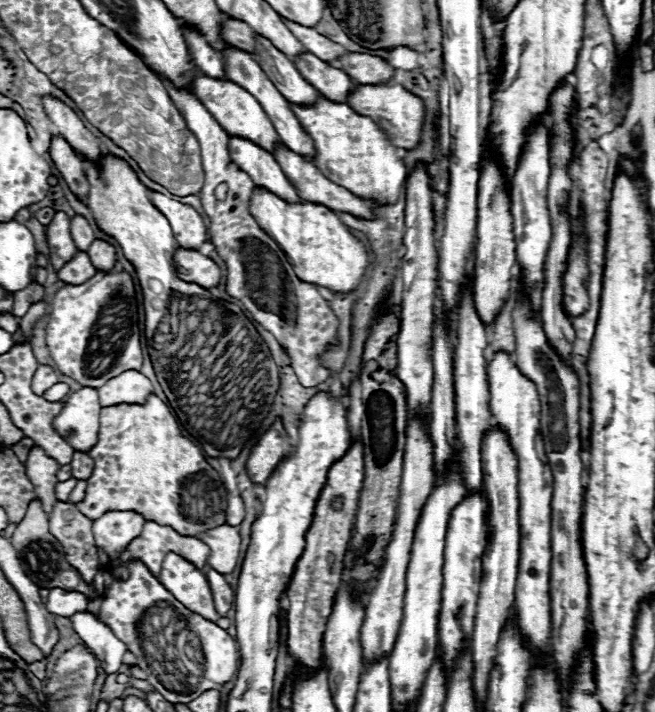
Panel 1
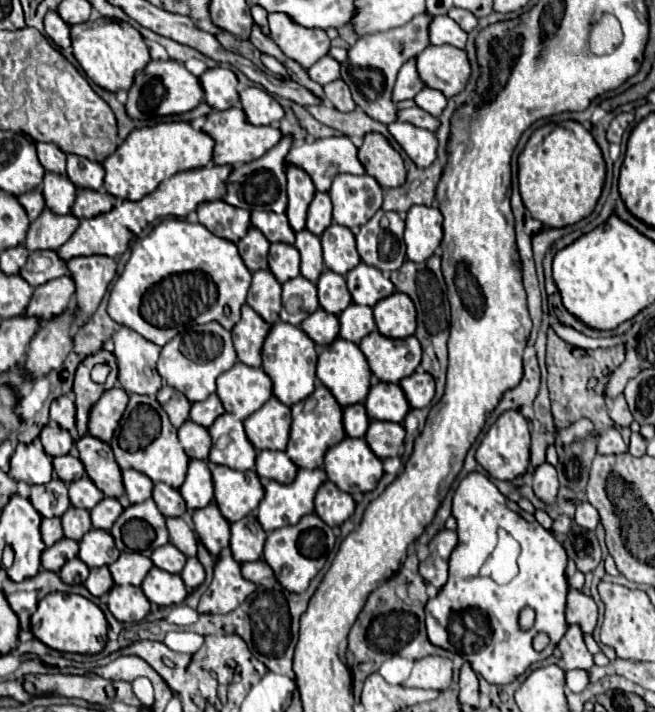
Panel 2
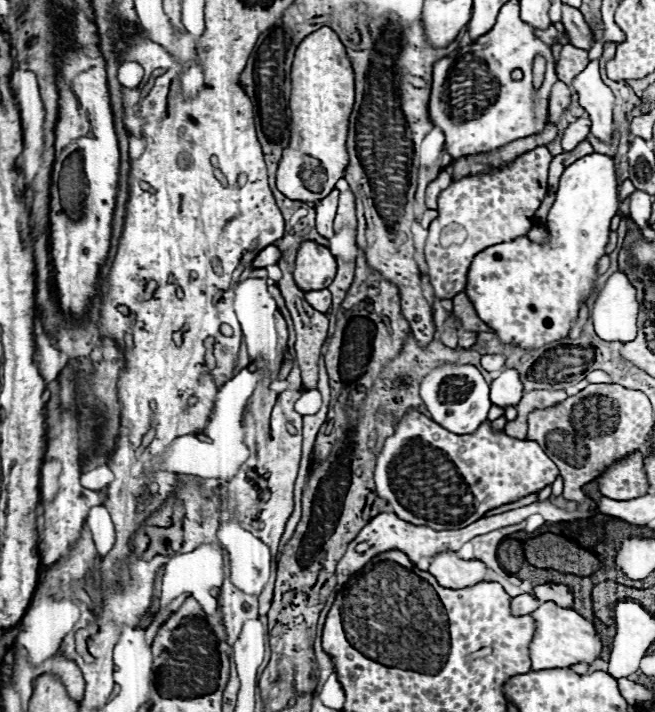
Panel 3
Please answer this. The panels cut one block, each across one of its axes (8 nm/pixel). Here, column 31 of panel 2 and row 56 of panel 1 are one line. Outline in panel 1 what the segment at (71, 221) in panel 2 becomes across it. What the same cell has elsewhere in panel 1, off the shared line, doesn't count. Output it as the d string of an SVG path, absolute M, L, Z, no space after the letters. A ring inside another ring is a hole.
M226 46L224 54L224 70L226 70L226 76L230 80L234 80L236 84L242 84L242 88L246 88L246 92L250 92L258 104L262 104L264 112L270 116L270 122L274 124L274 130L278 132L282 144L286 144L288 148L294 148L294 152L298 152L300 156L306 156L306 158L314 158L316 156L316 148L314 148L314 142L312 138L308 136L308 132L300 126L300 122L296 120L290 104L284 100L284 96L276 90L276 86L270 82L270 78L264 74L264 70L258 66L258 62L252 60L250 54L242 52L242 50L236 50L232 46Z

